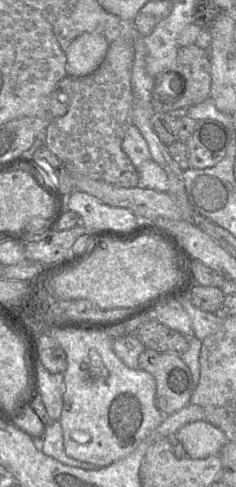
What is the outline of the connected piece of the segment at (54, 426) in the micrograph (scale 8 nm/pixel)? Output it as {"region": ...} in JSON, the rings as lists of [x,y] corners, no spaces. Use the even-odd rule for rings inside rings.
{"region":[[[59,419],[52,421],[45,427],[41,438],[37,439],[40,450],[58,462],[84,470],[95,470],[97,467],[91,463],[74,460],[68,457],[63,448],[62,428]]]}

